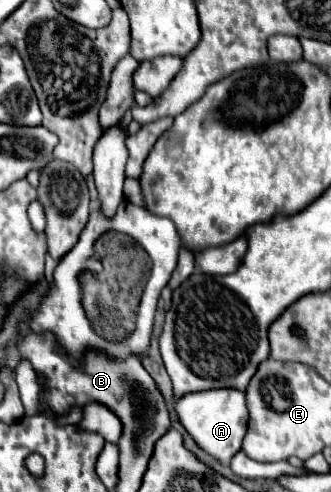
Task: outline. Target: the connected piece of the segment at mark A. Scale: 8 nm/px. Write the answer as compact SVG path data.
M231 388L191 392L191 394L183 396L183 398L179 398L175 408L177 408L177 414L181 418L181 424L195 438L195 442L205 452L215 456L223 466L229 466L229 460L233 458L233 454L237 454L241 450L243 438L247 434L249 414L247 414L245 392L243 390L241 392L231 390Z

